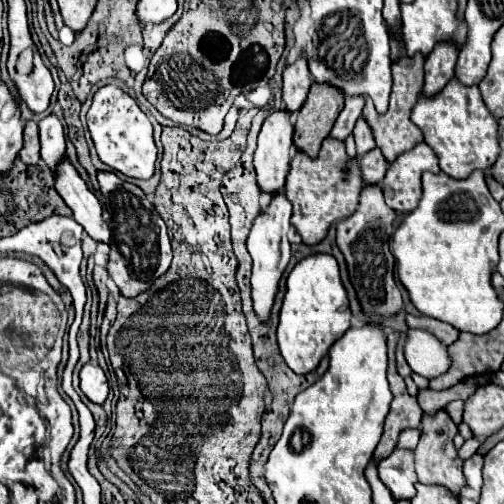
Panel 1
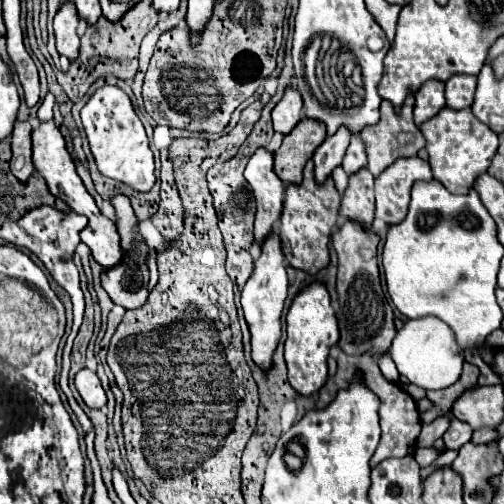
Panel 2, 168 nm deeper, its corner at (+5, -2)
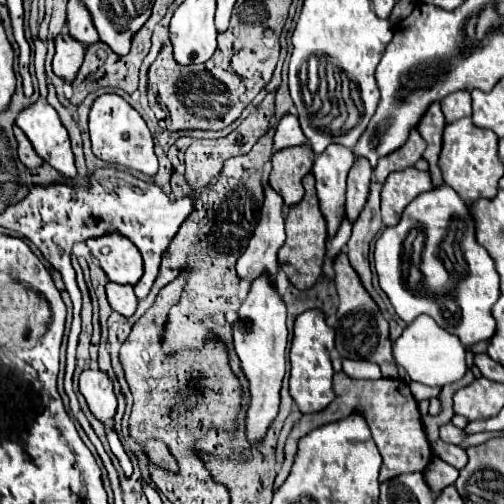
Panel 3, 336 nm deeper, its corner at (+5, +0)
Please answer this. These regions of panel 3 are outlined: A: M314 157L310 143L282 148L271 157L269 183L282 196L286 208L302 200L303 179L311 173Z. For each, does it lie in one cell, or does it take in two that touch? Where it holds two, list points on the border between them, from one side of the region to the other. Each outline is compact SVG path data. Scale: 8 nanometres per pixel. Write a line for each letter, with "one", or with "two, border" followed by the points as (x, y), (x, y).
A: one

